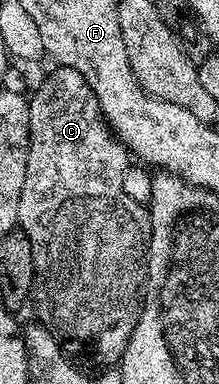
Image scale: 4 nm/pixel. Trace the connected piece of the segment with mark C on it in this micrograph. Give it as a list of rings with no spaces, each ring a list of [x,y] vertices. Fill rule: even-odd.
[[[61,65],[55,66],[53,69],[55,71],[35,89],[34,96],[31,94],[28,99],[30,104],[30,148],[27,153],[27,167],[24,169],[24,183],[20,192],[18,211],[17,226],[22,234],[28,237],[28,241],[32,245],[32,261],[34,262],[32,307],[34,303],[34,311],[38,314],[39,324],[44,325],[54,334],[56,341],[67,355],[71,357],[83,355],[84,358],[91,359],[94,363],[114,365],[121,360],[124,349],[138,324],[138,317],[142,313],[146,281],[146,256],[150,249],[150,213],[143,204],[128,197],[124,182],[124,176],[128,171],[126,146],[106,126],[106,120],[102,118],[102,110],[96,101],[96,93],[92,93],[88,81],[84,81],[84,77],[80,77],[80,73],[76,73],[76,69],[68,69]]]

